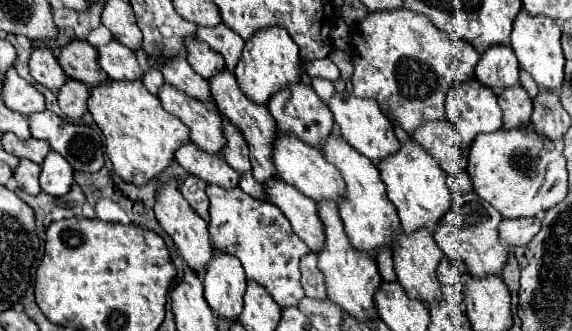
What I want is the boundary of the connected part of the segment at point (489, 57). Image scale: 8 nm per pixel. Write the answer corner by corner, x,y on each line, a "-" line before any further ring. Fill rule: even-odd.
506,43
484,51
476,65
476,79
490,89
520,85
520,67
512,47

